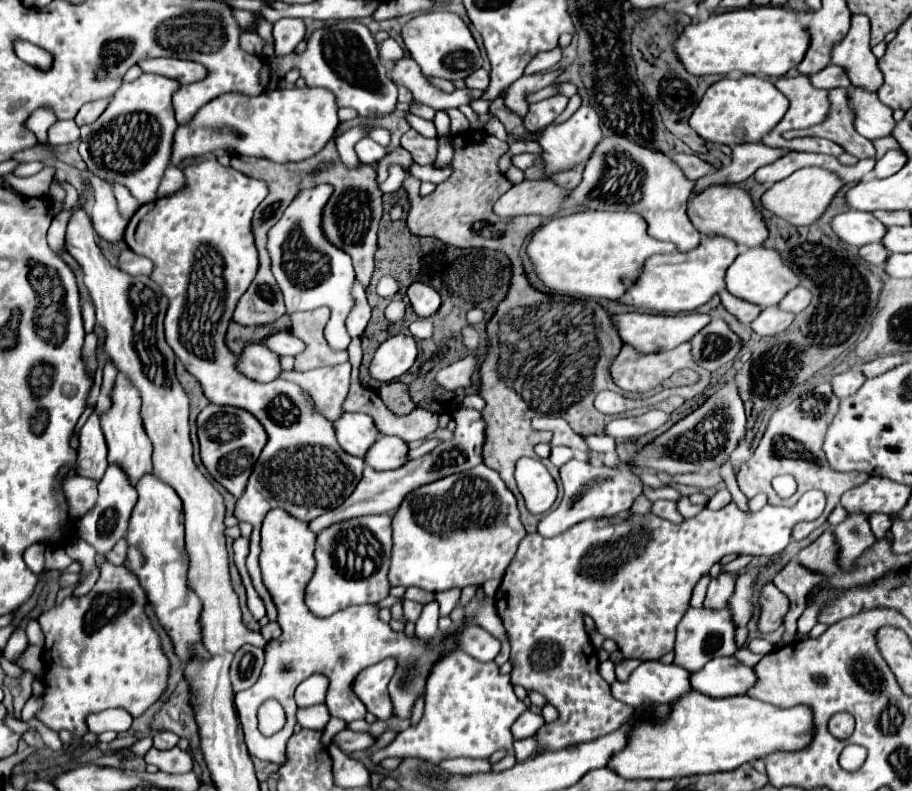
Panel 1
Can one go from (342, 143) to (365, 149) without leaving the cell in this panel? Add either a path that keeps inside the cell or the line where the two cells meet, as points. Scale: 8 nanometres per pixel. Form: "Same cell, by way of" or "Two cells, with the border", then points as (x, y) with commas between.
Two cells, with the border (360, 164), (359, 158), (357, 157), (354, 148), (355, 145), (361, 139), (366, 138)

